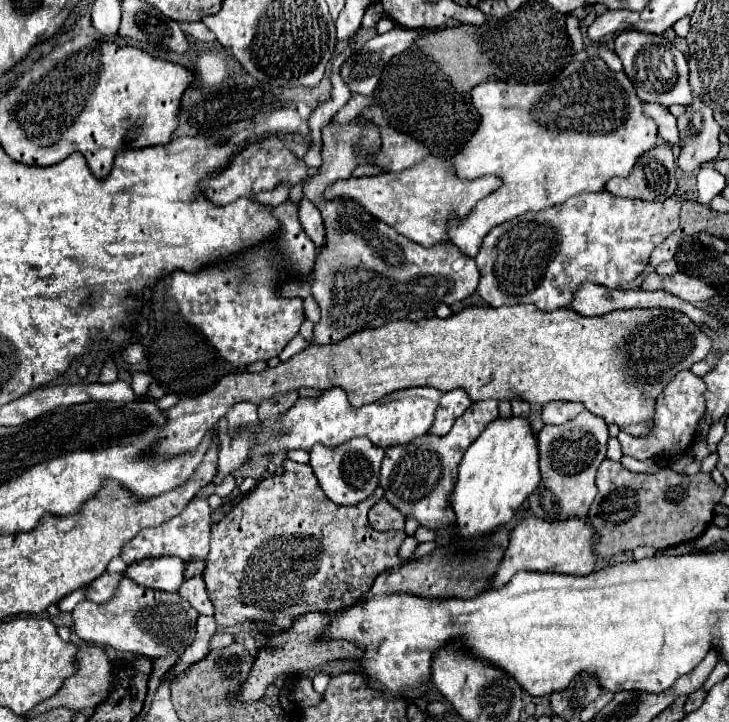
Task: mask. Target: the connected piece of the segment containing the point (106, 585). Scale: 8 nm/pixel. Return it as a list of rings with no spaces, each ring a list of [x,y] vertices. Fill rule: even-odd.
[[[122,573],[100,575],[96,581],[90,583],[88,599],[94,601],[94,603],[106,603],[108,599],[112,599],[116,595],[116,589],[120,587],[120,581],[122,581]]]

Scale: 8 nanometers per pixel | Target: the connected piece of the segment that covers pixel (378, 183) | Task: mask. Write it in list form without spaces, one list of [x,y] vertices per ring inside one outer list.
[[[430,155],[422,163],[398,173],[382,173],[372,177],[348,177],[348,179],[336,181],[326,189],[324,197],[328,201],[334,197],[348,197],[360,203],[372,217],[384,221],[386,225],[390,225],[410,241],[422,247],[432,247],[434,243],[448,241],[446,219],[450,211],[456,211],[460,215],[470,213],[470,209],[480,199],[496,191],[496,187],[500,187],[500,181],[494,175],[486,175],[472,181],[460,181],[446,169],[442,159],[436,159]]]

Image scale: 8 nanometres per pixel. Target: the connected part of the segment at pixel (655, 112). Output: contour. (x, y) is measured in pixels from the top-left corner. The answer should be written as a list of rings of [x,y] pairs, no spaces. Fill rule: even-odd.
[[[642,103],[644,105],[644,113],[652,115],[652,119],[658,125],[658,135],[666,141],[666,143],[678,143],[678,129],[676,129],[676,117],[662,105],[650,105],[650,103]]]

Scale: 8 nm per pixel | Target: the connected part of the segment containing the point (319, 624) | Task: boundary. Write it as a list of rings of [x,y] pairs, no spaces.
[[[312,611],[312,613],[296,619],[294,625],[288,631],[284,631],[282,635],[276,635],[272,641],[268,641],[268,645],[258,651],[258,659],[252,667],[252,673],[242,687],[242,699],[244,701],[256,701],[256,699],[264,697],[266,687],[276,677],[296,675],[300,669],[312,669],[312,667],[324,665],[324,663],[334,661],[334,659],[360,659],[360,657],[364,657],[364,649],[356,647],[354,643],[324,637],[324,631],[326,631],[326,627],[330,625],[332,619],[334,619],[334,613]]]

